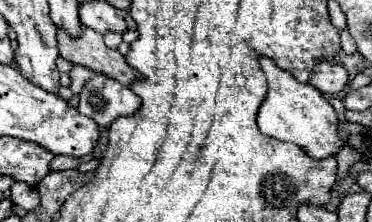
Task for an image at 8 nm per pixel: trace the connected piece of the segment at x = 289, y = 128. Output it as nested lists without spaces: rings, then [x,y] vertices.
[[[260,56],[258,62],[268,80],[266,98],[258,110],[258,128],[266,136],[304,148],[312,158],[328,158],[336,154],[342,148],[342,142],[336,132],[338,118],[328,100],[312,84],[300,84],[286,70],[280,70],[270,58]]]

